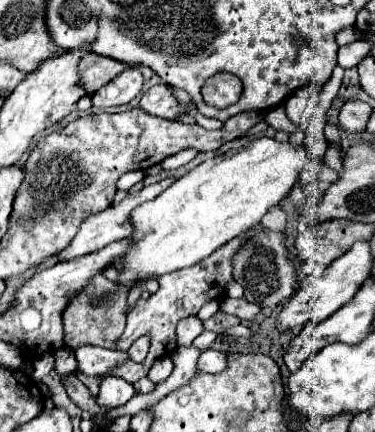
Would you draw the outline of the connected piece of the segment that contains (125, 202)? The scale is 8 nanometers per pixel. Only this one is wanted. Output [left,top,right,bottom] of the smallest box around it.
[56,177,176,261]

